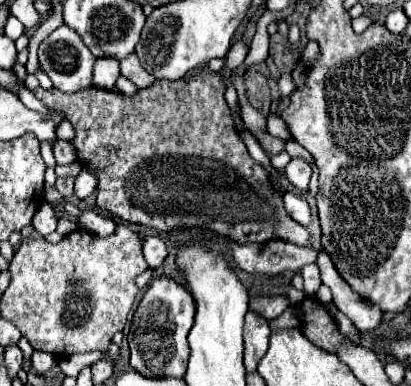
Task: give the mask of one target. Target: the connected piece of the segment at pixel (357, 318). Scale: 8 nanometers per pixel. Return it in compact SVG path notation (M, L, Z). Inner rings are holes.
M321 249L317 255L317 266L321 269L321 281L333 291L333 303L337 305L337 309L345 313L361 333L377 329L383 315L381 309L369 303L367 299L361 301L361 297L351 291L349 283L335 271L331 257Z

